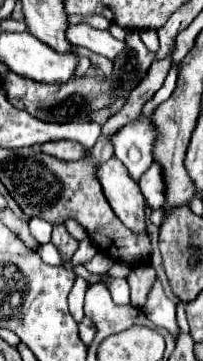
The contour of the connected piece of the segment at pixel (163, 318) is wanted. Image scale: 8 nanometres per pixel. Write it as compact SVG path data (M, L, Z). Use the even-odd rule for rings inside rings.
M155 281L153 289L149 291L149 299L143 305L143 313L149 317L151 323L167 329L175 339L179 337L179 325L175 319L175 303L163 293L159 281Z

